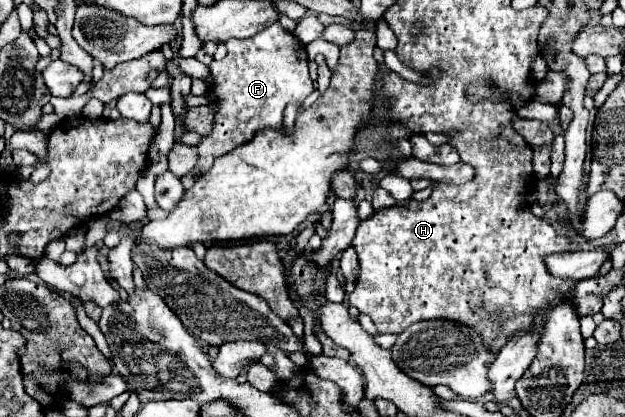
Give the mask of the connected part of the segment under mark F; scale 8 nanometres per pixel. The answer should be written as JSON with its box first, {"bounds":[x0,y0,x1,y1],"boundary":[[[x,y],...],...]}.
{"bounds":[195,22,315,172],"boundary":[[[279,22],[249,40],[231,38],[225,46],[227,56],[209,64],[209,72],[215,78],[215,84],[209,90],[215,98],[217,118],[211,136],[205,136],[197,146],[199,162],[195,170],[201,172],[207,172],[215,158],[253,140],[253,136],[265,126],[281,126],[285,106],[289,102],[303,102],[315,90],[315,82],[309,78],[307,70],[309,58],[305,46]]]}

